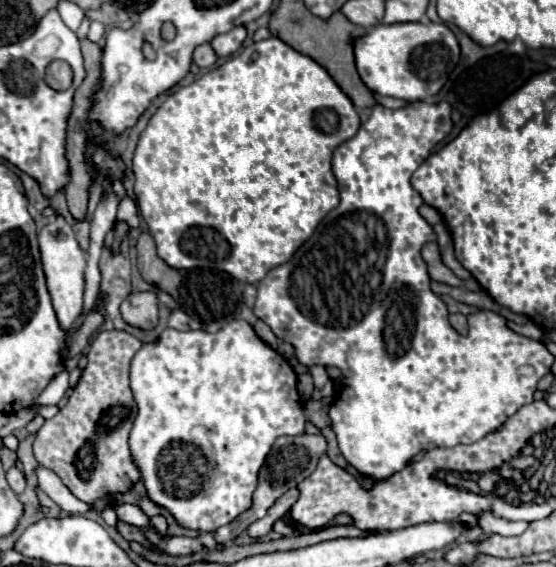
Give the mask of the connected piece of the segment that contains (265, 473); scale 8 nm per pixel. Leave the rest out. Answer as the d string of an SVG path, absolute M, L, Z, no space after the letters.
M305 433L305 435L299 435L299 437L279 437L279 439L275 441L273 449L271 449L271 453L267 455L265 465L263 465L261 471L259 471L259 487L257 487L255 493L253 493L253 507L247 509L245 513L241 513L233 523L229 523L229 525L225 525L225 527L219 527L219 529L213 533L215 541L221 543L221 545L227 545L227 543L231 543L235 537L239 537L241 533L245 533L247 527L249 527L253 521L265 517L265 513L269 511L269 507L273 505L273 501L277 501L277 497L281 497L287 489L297 487L305 477L309 477L309 475L313 473L313 469L317 467L319 457L325 453L325 449L327 449L327 441L325 441L325 437L323 437L321 433L319 433L319 435L307 435L307 433Z

